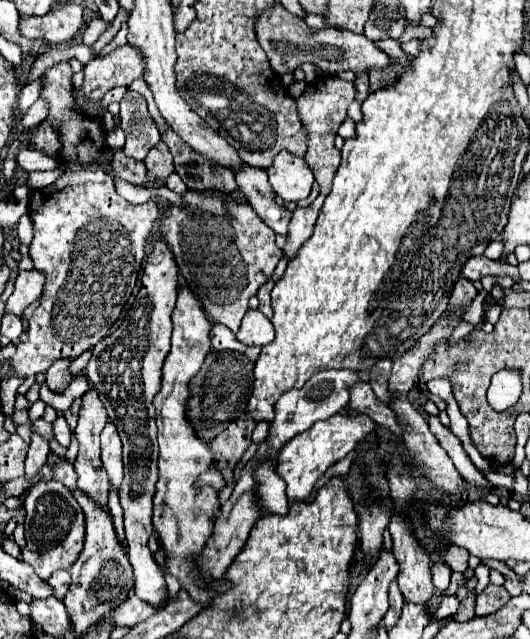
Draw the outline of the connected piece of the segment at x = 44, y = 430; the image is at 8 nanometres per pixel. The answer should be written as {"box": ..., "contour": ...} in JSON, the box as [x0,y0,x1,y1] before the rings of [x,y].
{"box":[32,417,54,441],"contour":[[[40,417],[40,419],[36,419],[36,421],[32,423],[32,433],[40,435],[40,437],[42,437],[42,439],[46,439],[46,441],[54,439],[54,431],[52,431],[52,423],[44,421],[44,417]]]}

